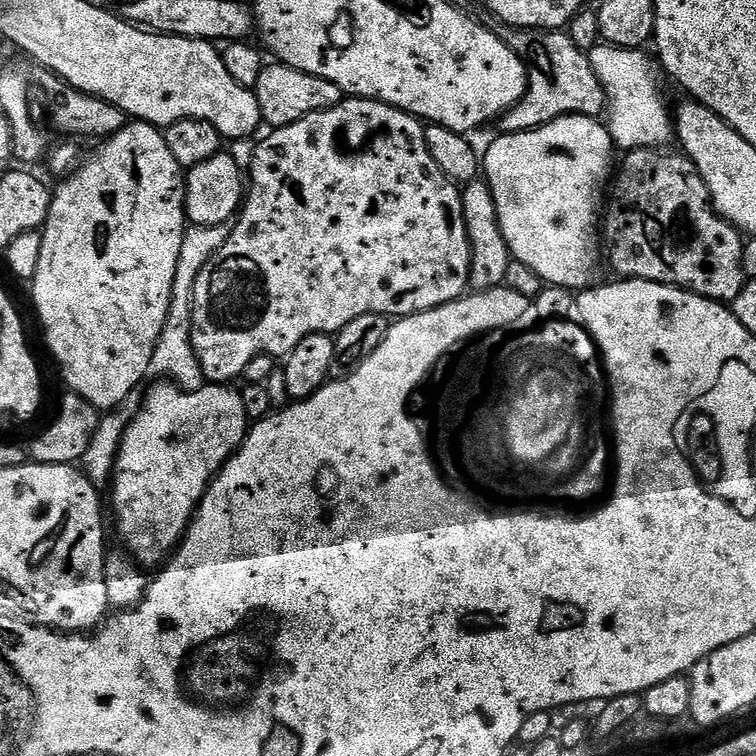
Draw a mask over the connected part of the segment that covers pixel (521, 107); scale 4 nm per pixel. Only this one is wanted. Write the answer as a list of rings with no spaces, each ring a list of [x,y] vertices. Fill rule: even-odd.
[[[481,11],[478,19],[494,35],[502,38],[502,42],[506,42],[506,46],[510,46],[510,50],[514,54],[518,54],[518,58],[524,63],[524,68],[528,72],[528,90],[524,93],[524,97],[513,108],[508,109],[503,116],[499,117],[498,125],[500,124],[499,131],[501,133],[525,132],[551,120],[556,120],[560,116],[596,118],[605,111],[604,91],[598,82],[598,74],[594,74],[594,70],[590,66],[588,52],[576,45],[567,31],[554,28],[519,28],[513,24],[507,24],[502,18],[486,11]]]

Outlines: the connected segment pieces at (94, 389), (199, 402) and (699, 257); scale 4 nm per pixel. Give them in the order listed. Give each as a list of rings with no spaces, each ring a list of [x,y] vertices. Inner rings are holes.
[[[143,122],[125,123],[122,130],[103,141],[101,148],[96,148],[88,157],[81,159],[63,177],[60,185],[55,185],[52,205],[48,211],[48,221],[40,232],[42,238],[42,255],[38,258],[38,274],[30,281],[32,300],[36,303],[36,312],[40,315],[40,324],[44,327],[44,340],[52,351],[54,359],[60,363],[64,371],[64,380],[71,391],[94,405],[98,410],[111,410],[119,406],[122,398],[137,391],[144,376],[149,375],[148,367],[154,358],[154,346],[158,346],[158,338],[162,334],[162,326],[166,326],[166,314],[170,314],[170,302],[174,290],[174,274],[178,270],[178,254],[182,254],[182,238],[188,224],[188,216],[184,213],[185,169],[180,167],[178,158],[170,154],[170,146],[166,146],[163,131],[154,124]]]
[[[156,382],[148,396],[146,392],[138,414],[124,432],[116,471],[110,481],[116,528],[124,539],[123,547],[141,568],[159,569],[179,548],[209,484],[215,476],[219,476],[224,463],[240,449],[249,427],[246,406],[242,406],[239,391],[227,384],[208,382],[198,390],[186,392],[171,382]]]
[[[633,148],[623,153],[624,161],[621,164],[619,161],[615,169],[602,216],[602,248],[606,260],[612,263],[617,277],[671,284],[695,296],[705,296],[707,300],[731,302],[746,283],[741,233],[716,213],[702,178],[693,171],[692,161],[664,151],[668,150]]]

